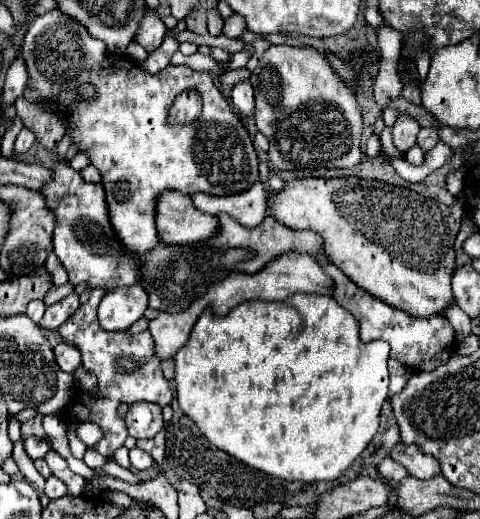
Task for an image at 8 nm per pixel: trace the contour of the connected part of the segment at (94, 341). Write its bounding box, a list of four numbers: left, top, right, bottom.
[65,287,173,457]

